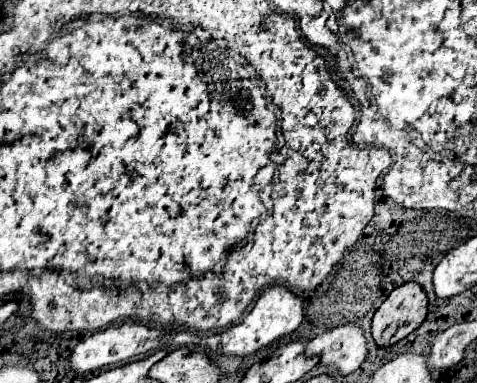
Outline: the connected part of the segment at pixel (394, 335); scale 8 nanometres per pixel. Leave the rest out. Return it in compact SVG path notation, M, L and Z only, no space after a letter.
M404 283L390 291L372 317L372 337L378 347L390 347L410 335L424 319L428 299L418 283Z

